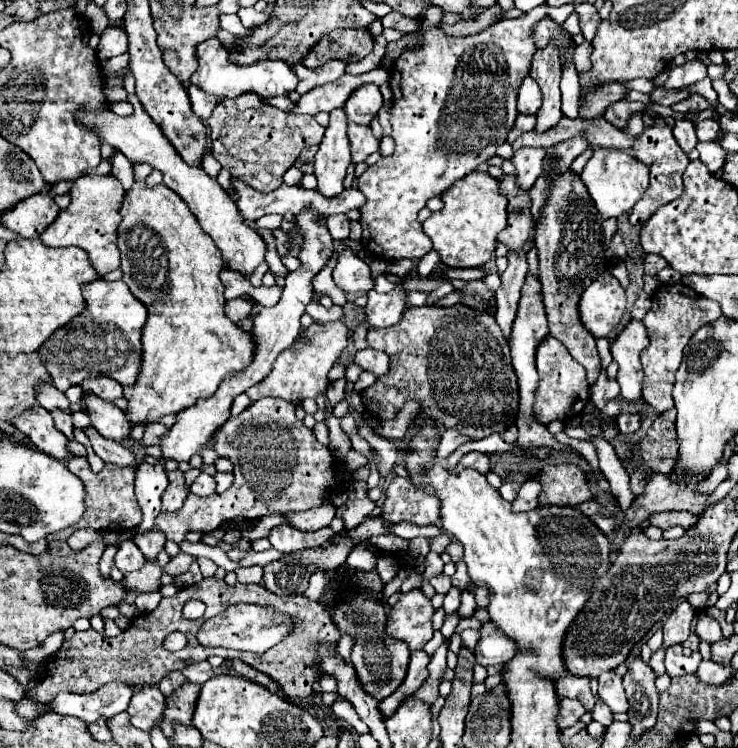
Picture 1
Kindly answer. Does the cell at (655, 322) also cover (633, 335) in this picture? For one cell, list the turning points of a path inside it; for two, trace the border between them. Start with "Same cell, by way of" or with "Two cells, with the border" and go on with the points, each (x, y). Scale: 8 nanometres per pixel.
Two cells, with the border (642, 321), (646, 326), (649, 337), (649, 343), (646, 349), (641, 352), (640, 357), (644, 372), (642, 401)

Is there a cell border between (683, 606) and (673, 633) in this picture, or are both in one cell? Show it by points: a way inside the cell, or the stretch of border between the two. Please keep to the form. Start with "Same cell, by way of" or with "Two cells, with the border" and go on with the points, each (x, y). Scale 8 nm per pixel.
Same cell, by way of (678, 620)

